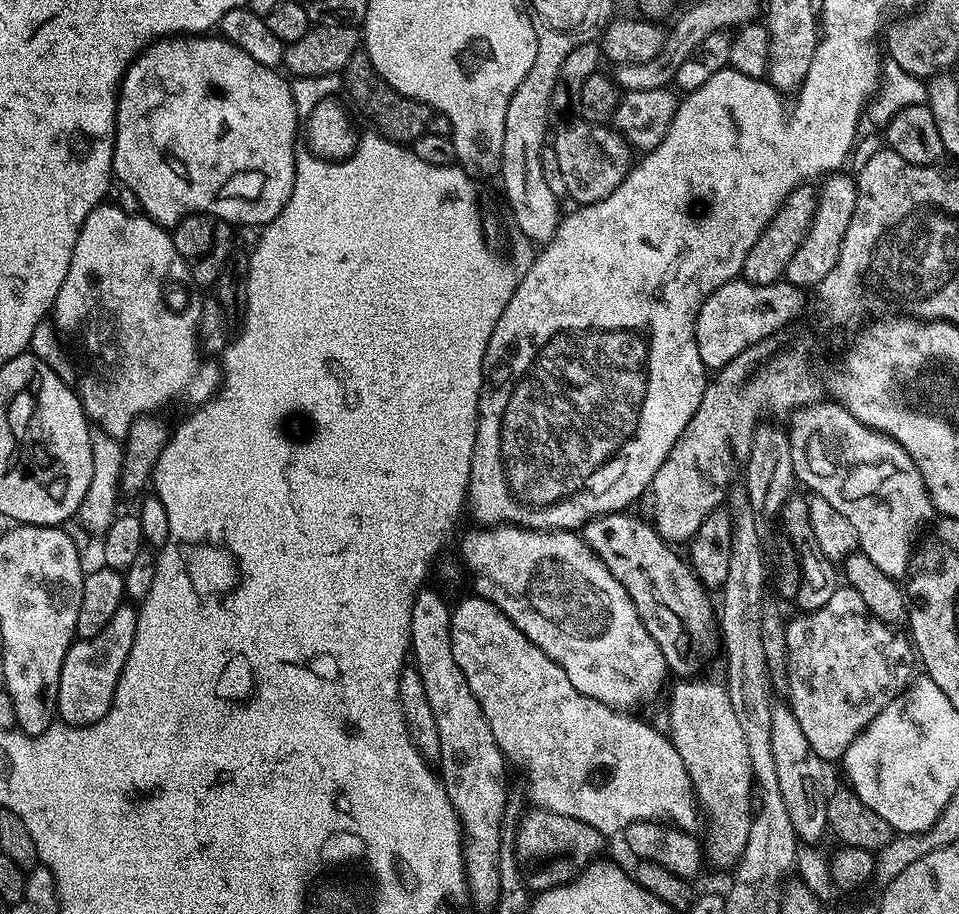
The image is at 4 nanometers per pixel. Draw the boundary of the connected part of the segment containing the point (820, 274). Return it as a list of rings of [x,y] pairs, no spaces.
[[[832,174],[819,185],[816,212],[813,222],[801,248],[796,250],[793,258],[784,268],[783,279],[801,290],[815,289],[834,270],[834,262],[838,262],[838,254],[842,250],[842,240],[846,238],[846,229],[850,226],[850,218],[854,218],[856,205],[856,181],[850,175]]]

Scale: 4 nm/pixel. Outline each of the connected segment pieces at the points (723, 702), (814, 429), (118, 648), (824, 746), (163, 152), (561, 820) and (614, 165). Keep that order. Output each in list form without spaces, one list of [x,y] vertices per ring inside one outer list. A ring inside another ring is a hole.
[[[681,679],[680,685],[673,690],[668,700],[666,732],[674,750],[678,750],[678,758],[682,758],[682,766],[686,766],[686,774],[690,774],[703,819],[708,819],[707,863],[712,863],[716,868],[732,870],[739,865],[746,850],[754,815],[750,750],[742,735],[738,714],[734,714],[734,706],[730,706],[727,687],[719,679],[700,679]]]
[[[824,403],[797,408],[790,417],[792,428],[787,434],[796,479],[809,488],[809,493],[826,498],[854,526],[859,551],[882,574],[903,577],[918,544],[916,531],[934,516],[928,487],[914,458],[898,441],[866,426],[841,404]]]
[[[125,602],[120,604],[113,617],[94,638],[73,641],[63,659],[56,699],[57,715],[69,727],[96,724],[109,712],[118,678],[125,668],[130,649],[134,646],[138,616],[139,611]]]
[[[840,586],[834,590],[826,605],[813,612],[801,611],[787,621],[786,646],[789,647],[788,687],[786,703],[810,742],[810,750],[825,762],[839,761],[850,742],[895,696],[905,692],[914,679],[914,645],[903,631],[879,620],[862,602],[858,590]]]
[[[181,34],[179,36],[169,36],[163,40],[156,40],[149,44],[135,60],[129,64],[124,71],[124,78],[120,81],[118,89],[118,99],[116,101],[116,141],[114,142],[114,154],[112,155],[112,171],[117,181],[125,188],[134,190],[134,194],[138,194],[138,202],[142,209],[143,215],[149,216],[156,224],[161,224],[163,228],[172,230],[176,225],[183,220],[184,217],[192,213],[204,213],[207,216],[215,218],[217,221],[225,220],[228,224],[257,224],[263,226],[269,224],[271,220],[279,214],[282,206],[286,206],[286,202],[290,198],[290,194],[294,190],[294,178],[296,177],[296,153],[298,151],[296,144],[296,132],[298,136],[298,124],[296,128],[296,119],[298,113],[296,110],[296,94],[293,91],[291,83],[280,77],[281,73],[274,68],[262,66],[262,62],[254,62],[254,58],[250,58],[250,54],[246,54],[246,50],[238,50],[238,46],[234,46],[234,42],[225,40],[219,34]]]
[[[533,807],[531,811],[521,818],[516,828],[514,847],[520,870],[533,893],[575,880],[603,853],[600,851],[604,848],[606,836],[594,830],[594,826],[586,826],[586,822],[578,822],[578,818],[566,818],[566,814],[554,814],[545,808]]]
[[[575,122],[568,124],[550,144],[557,155],[562,180],[566,184],[567,199],[577,200],[577,205],[593,204],[618,190],[633,166],[633,149],[624,141],[623,136],[611,127],[602,124]]]

